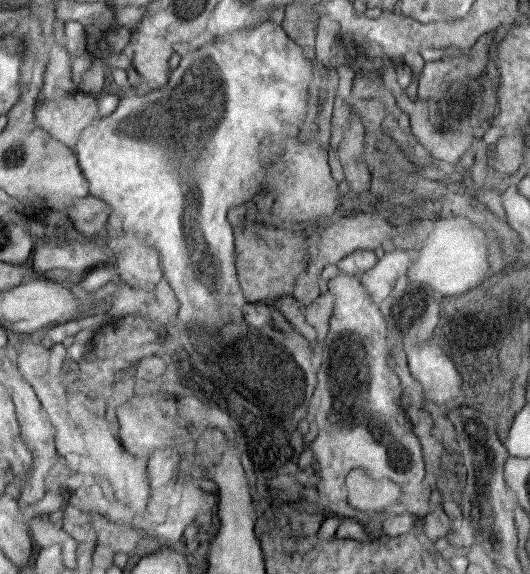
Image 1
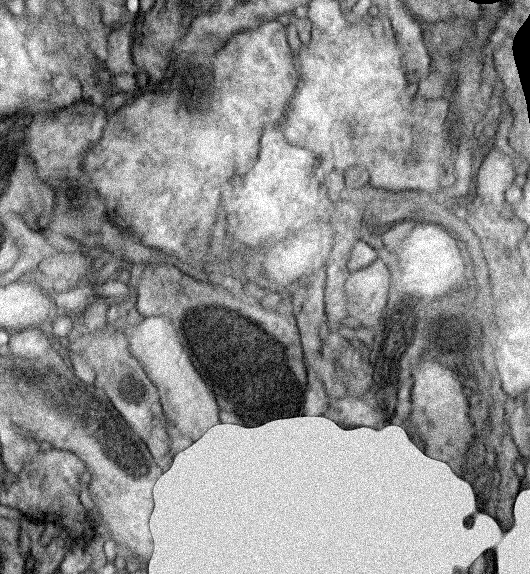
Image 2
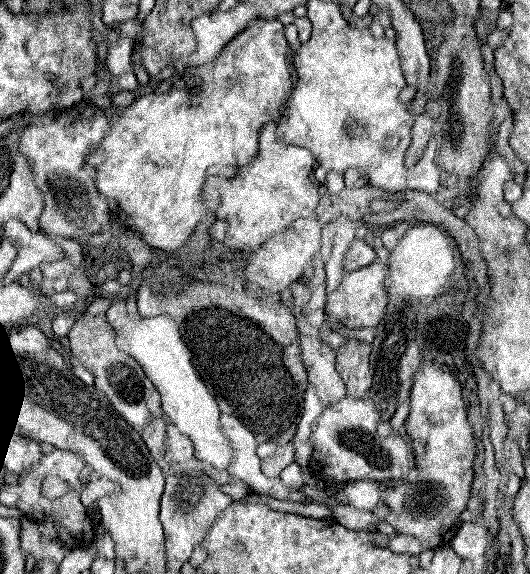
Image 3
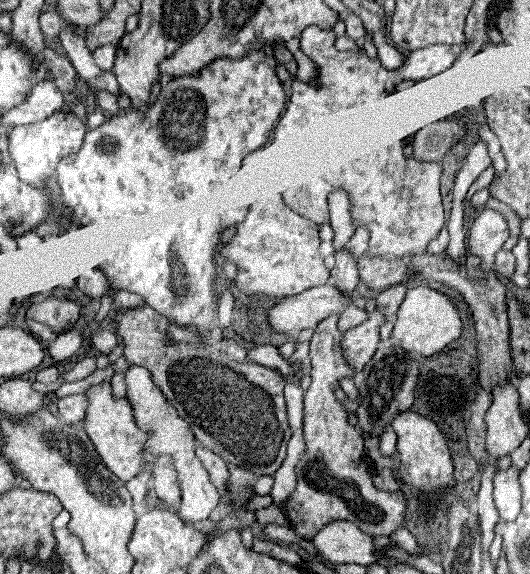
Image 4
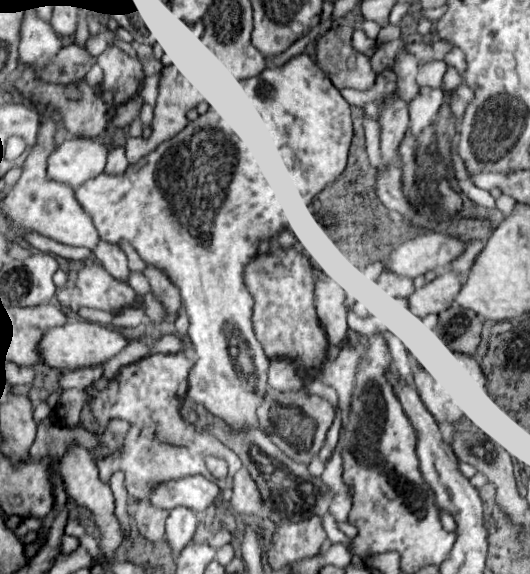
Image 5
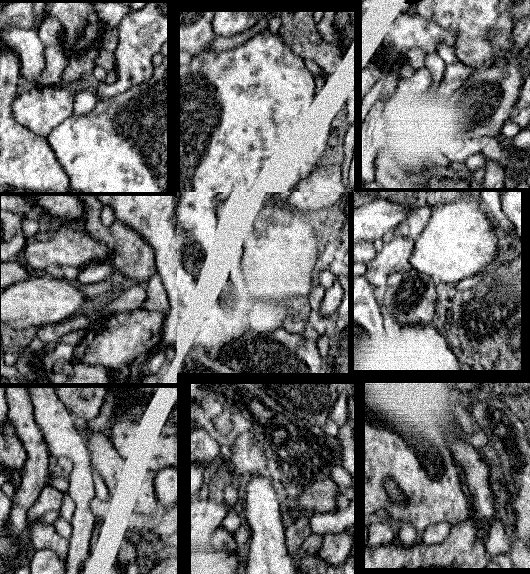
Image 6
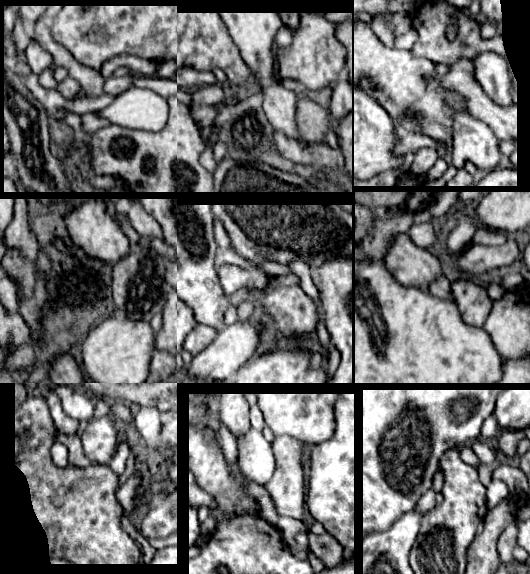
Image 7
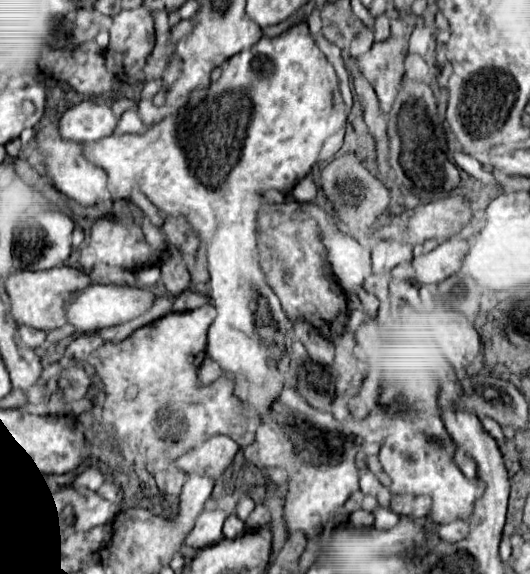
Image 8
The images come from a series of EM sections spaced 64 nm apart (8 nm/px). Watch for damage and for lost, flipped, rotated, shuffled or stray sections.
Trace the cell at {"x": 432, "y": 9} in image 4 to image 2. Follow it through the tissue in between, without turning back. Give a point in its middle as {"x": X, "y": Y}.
{"x": 429, "y": 0}

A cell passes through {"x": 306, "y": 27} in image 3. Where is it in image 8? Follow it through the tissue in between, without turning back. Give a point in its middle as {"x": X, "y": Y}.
{"x": 340, "y": 24}

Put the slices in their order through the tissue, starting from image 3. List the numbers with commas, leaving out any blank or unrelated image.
3, 2, 4, 7, 1, 6, 5, 8

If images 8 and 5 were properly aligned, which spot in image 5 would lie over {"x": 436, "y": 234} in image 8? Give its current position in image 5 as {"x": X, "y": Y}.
{"x": 438, "y": 264}

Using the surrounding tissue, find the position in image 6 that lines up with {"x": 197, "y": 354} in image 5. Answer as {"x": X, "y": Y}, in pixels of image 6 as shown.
{"x": 173, "y": 305}

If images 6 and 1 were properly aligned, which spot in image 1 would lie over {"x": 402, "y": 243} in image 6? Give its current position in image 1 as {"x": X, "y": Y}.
{"x": 407, "y": 254}

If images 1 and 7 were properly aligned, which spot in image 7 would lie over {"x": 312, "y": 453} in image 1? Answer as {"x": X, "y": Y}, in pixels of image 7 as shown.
{"x": 199, "y": 140}

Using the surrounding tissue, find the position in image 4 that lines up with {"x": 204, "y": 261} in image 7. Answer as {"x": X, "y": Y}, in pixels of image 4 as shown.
{"x": 320, "y": 386}

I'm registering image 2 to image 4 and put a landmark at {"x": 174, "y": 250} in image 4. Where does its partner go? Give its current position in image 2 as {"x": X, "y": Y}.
{"x": 187, "y": 208}

